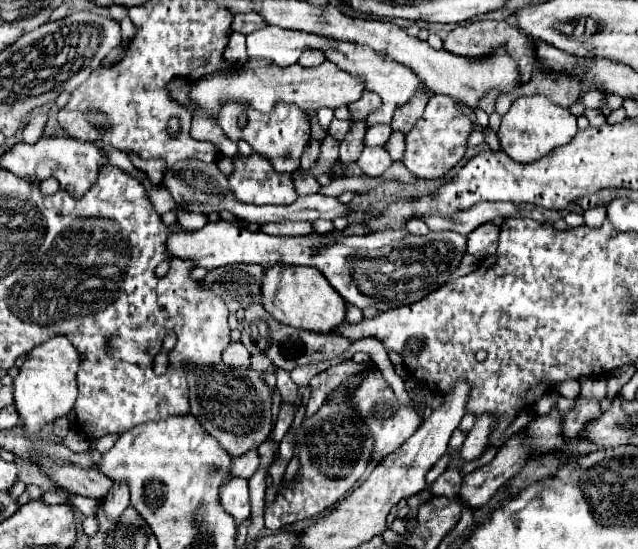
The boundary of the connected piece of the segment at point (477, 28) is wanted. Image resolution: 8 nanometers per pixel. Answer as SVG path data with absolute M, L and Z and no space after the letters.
M483 19L483 21L471 21L457 25L453 31L449 31L447 39L443 41L443 49L455 53L455 55L467 55L467 57L477 57L477 55L487 55L491 53L497 45L507 47L509 55L519 63L521 79L529 81L531 71L533 71L533 53L529 51L529 45L535 43L533 39L527 39L517 27L511 27L507 21L493 21L493 19Z

